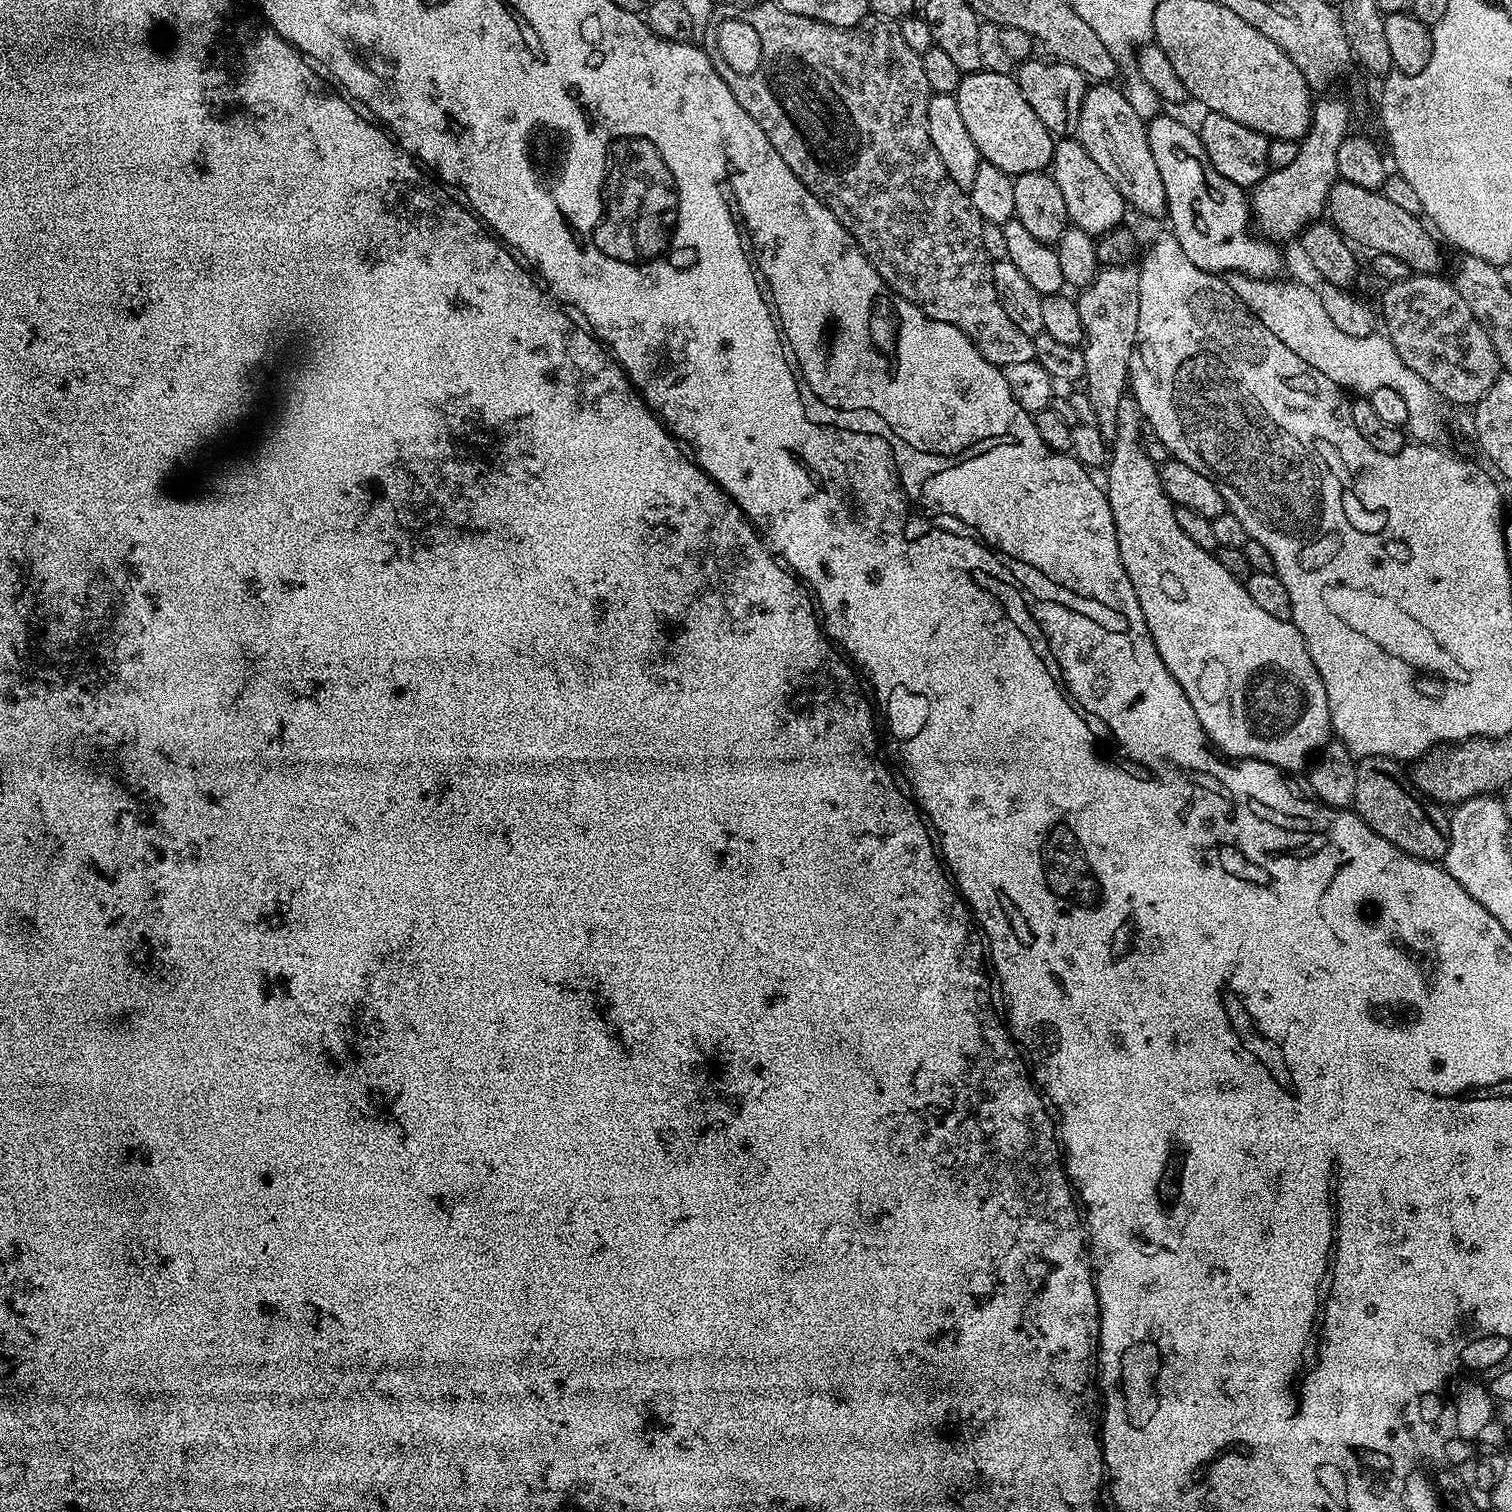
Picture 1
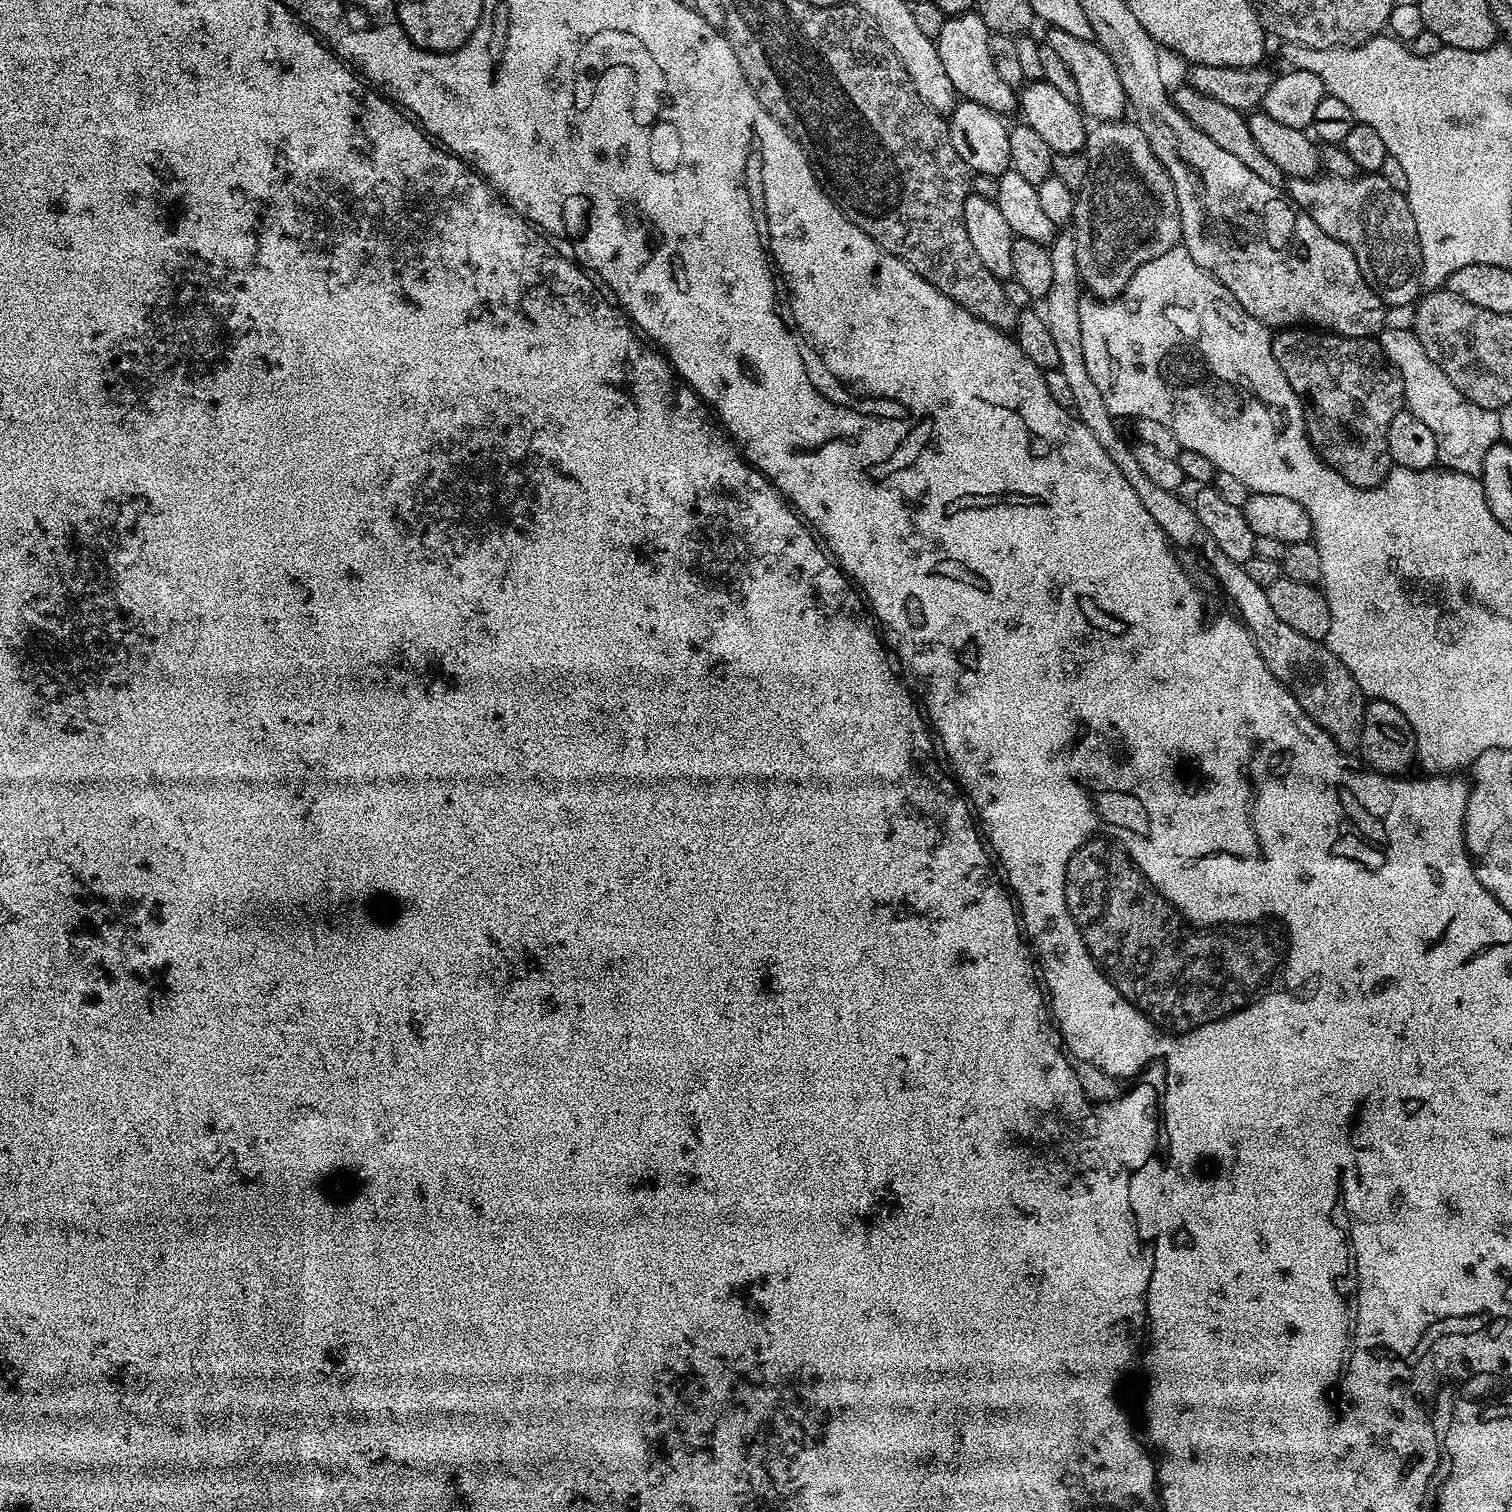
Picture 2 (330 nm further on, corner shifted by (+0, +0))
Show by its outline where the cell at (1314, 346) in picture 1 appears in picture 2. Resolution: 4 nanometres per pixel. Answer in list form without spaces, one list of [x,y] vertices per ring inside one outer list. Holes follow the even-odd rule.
[[[1384,328],[1378,339],[1384,359],[1402,378],[1407,411],[1422,418],[1422,422],[1426,422],[1426,427],[1433,432],[1434,442],[1438,442],[1437,461],[1449,472],[1479,477],[1484,470],[1486,450],[1501,439],[1499,411],[1470,402],[1470,398],[1466,398],[1466,394],[1462,394],[1462,390],[1458,390],[1458,386],[1446,378],[1442,366],[1438,366],[1438,362],[1434,362],[1430,354],[1422,350],[1422,342],[1418,342],[1411,330]]]

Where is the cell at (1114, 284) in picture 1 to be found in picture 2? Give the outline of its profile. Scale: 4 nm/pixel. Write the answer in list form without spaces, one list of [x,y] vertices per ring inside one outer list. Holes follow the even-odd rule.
[[[1128,118],[1102,120],[1093,123],[1086,132],[1086,157],[1088,173],[1084,185],[1075,193],[1076,205],[1070,221],[1076,238],[1076,257],[1081,285],[1100,298],[1111,298],[1123,293],[1130,278],[1141,264],[1153,260],[1166,249],[1179,245],[1180,211],[1174,194],[1174,182],[1149,146],[1140,125]]]

